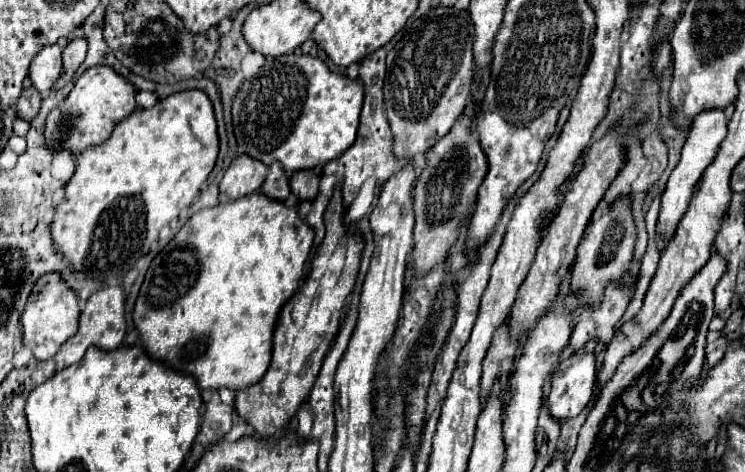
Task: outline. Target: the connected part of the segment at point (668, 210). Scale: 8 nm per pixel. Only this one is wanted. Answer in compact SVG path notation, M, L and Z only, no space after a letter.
M708 111L708 113L700 113L700 117L696 117L686 143L682 147L682 157L680 163L676 165L676 169L672 171L664 195L662 195L662 207L660 207L660 217L658 217L658 235L668 241L668 237L672 237L672 233L676 231L676 221L680 221L680 217L684 215L684 209L688 209L688 201L692 199L692 189L696 185L696 181L700 179L700 173L708 167L708 161L712 161L712 157L716 157L716 149L720 145L720 141L724 139L726 133L726 117L724 111Z

